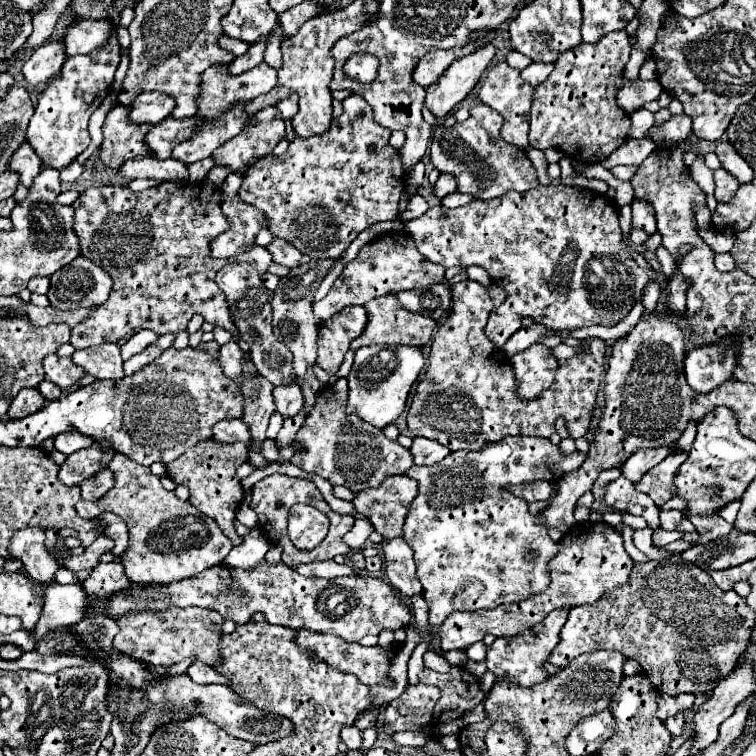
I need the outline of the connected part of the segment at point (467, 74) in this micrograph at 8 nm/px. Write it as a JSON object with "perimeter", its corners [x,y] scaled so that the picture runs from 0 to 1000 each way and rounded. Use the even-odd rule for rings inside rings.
{"perimeter":[[[643,58],[630,69],[598,82],[590,95],[563,116],[563,138],[577,156],[593,153],[632,111],[653,74],[653,61]]]}

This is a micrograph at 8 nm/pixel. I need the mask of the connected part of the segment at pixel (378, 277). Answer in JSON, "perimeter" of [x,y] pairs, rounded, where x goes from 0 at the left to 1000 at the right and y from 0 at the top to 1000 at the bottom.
{"perimeter":[[[511,307],[476,328],[474,341],[458,352],[458,357],[450,362],[450,368],[439,376],[437,386],[415,399],[415,418],[421,426],[439,421],[447,410],[466,405],[466,402],[484,402],[492,394],[511,392],[529,384],[553,384],[571,376],[587,373],[587,354],[569,347],[566,341],[558,341],[553,336],[553,328],[548,325],[548,317],[534,307]]]}

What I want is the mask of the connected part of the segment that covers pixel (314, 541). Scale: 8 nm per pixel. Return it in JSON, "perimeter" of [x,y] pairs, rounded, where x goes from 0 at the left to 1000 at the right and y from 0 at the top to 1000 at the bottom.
{"perimeter":[[[389,667],[381,683],[381,712],[396,728],[413,728],[431,712],[434,683],[415,669]]]}

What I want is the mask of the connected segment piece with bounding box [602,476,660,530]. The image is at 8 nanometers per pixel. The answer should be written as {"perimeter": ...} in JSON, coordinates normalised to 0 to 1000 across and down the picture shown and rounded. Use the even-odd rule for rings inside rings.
{"perimeter":[[[820,630],[812,638],[804,638],[799,643],[799,659],[796,659],[807,672],[820,675],[820,677],[833,677],[841,683],[849,683],[857,690],[857,698],[868,701],[873,698],[873,685],[870,685],[870,672],[860,659],[839,646],[839,640]]]}

